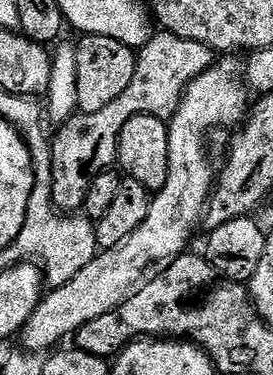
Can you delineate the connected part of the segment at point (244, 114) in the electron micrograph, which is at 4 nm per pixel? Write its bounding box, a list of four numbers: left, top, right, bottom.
[20,57,252,351]

